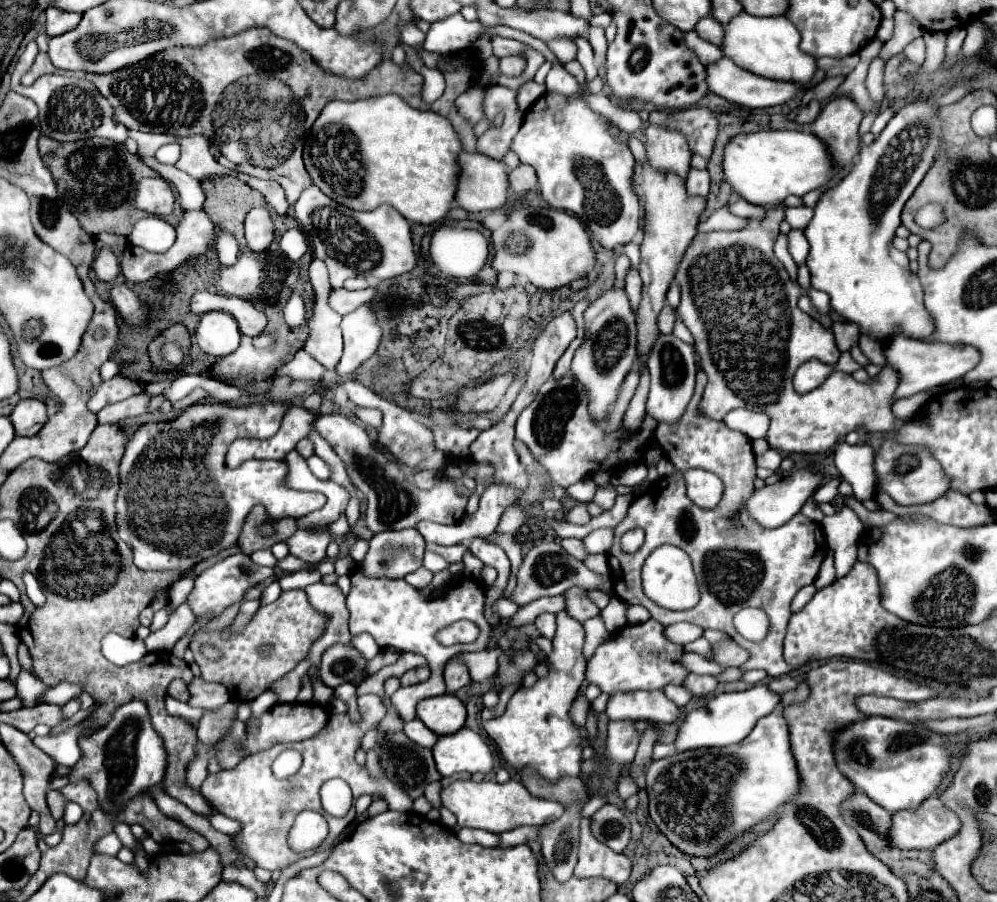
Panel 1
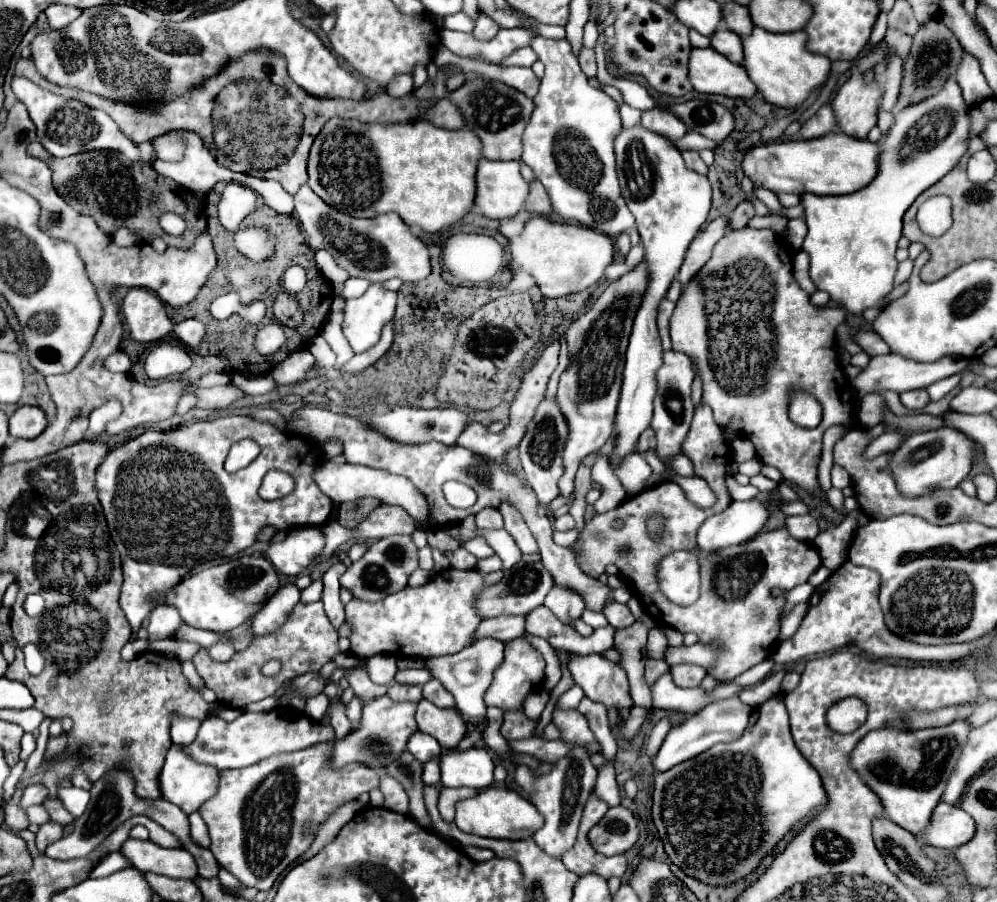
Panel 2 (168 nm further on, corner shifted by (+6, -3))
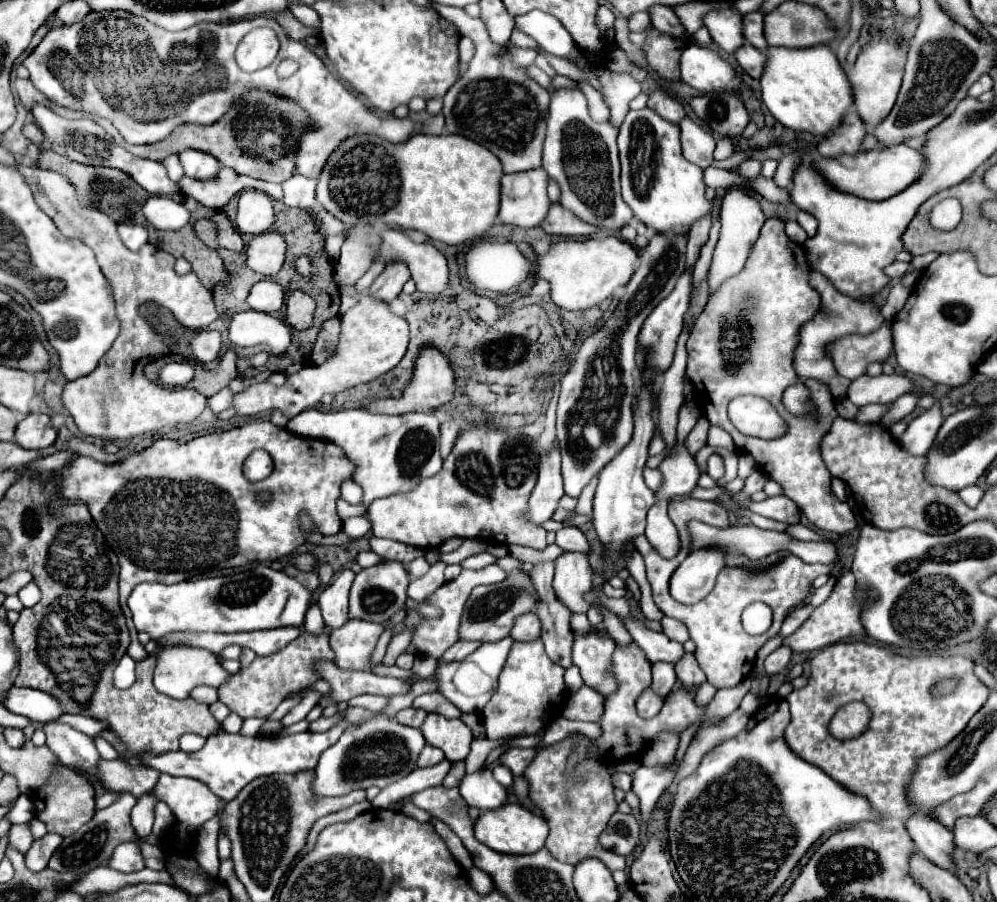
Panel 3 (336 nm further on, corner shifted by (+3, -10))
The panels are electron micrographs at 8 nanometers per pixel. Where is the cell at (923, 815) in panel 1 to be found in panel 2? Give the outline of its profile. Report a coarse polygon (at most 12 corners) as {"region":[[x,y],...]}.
{"region":[[940,802],[922,844],[954,850],[972,840],[976,822]]}

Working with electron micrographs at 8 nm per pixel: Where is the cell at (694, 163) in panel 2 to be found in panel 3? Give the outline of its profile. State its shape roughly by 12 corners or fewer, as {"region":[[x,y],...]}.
{"region":[[689,117],[679,123],[683,157],[707,169],[713,135]]}

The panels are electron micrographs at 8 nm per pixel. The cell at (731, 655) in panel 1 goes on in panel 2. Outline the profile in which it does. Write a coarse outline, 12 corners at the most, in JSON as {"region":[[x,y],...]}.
{"region":[[668,646],[668,666],[712,666],[714,646]]}

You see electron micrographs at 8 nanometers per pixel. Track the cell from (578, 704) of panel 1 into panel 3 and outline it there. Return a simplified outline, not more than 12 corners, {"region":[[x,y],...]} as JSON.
{"region":[[511,747],[499,757],[513,775],[523,769],[535,759],[539,749]]}

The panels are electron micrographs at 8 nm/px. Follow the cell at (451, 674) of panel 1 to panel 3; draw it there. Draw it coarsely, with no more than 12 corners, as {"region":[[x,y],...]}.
{"region":[[441,693],[415,697],[413,707],[439,713],[447,719],[461,717]]}

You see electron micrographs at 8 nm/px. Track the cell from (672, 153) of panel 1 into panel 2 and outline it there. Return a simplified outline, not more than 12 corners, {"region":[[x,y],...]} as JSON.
{"region":[[658,106],[642,112],[642,124],[672,140],[686,134],[686,124]]}

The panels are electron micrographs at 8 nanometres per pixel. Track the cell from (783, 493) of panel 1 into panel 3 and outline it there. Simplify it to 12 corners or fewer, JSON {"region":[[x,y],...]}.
{"region":[[699,549],[671,575],[671,597],[699,603],[727,563],[719,549]]}

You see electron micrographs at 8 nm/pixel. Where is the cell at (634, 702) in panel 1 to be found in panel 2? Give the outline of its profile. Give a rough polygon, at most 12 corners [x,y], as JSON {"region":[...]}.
{"region":[[572,654],[568,670],[590,700],[634,704],[624,668],[602,654]]}

